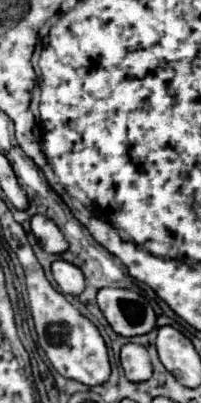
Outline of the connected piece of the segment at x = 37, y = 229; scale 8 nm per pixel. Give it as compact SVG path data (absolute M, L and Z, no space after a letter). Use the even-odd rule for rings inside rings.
M33 215L31 217L31 231L37 237L37 241L41 243L43 251L53 253L53 255L61 255L67 249L67 241L65 241L63 233L49 217Z

